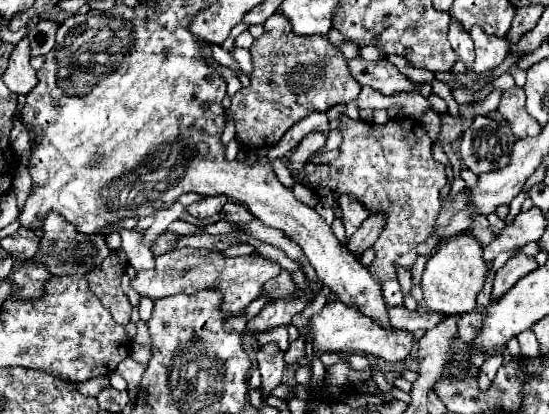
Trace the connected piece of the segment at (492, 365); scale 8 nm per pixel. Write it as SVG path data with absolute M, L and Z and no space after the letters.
M495 353L495 355L491 355L489 359L485 359L485 363L483 363L483 367L479 369L479 385L481 385L481 389L487 389L489 387L489 383L495 379L495 375L497 375L497 369L501 367L501 363L503 363L503 355L501 353Z

